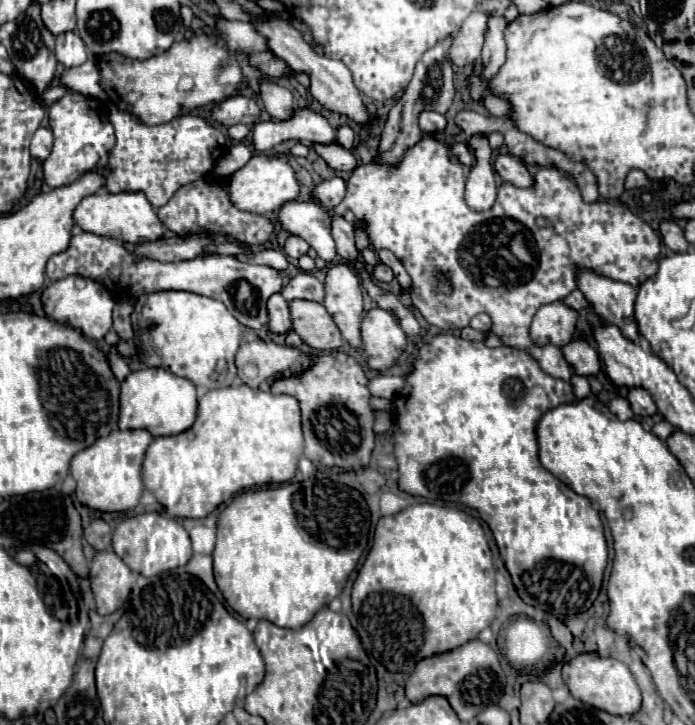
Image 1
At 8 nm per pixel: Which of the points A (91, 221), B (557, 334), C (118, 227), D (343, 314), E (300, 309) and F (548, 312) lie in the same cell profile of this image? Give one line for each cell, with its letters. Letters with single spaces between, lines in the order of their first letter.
A C
B F
D
E

